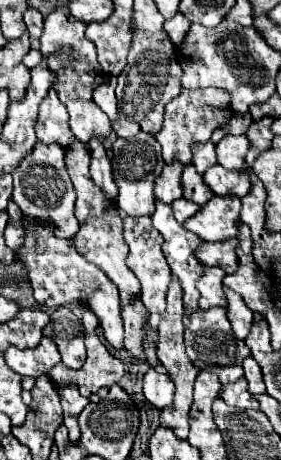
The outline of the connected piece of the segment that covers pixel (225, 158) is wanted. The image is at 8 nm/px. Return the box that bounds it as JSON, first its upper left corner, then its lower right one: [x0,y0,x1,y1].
[217,135,251,169]

